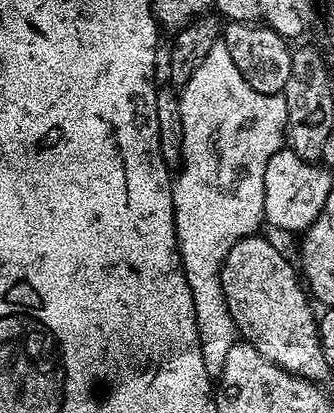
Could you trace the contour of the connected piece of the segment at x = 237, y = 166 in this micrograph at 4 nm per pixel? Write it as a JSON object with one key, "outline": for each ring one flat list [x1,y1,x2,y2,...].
{"outline":[[223,41,216,43,214,49,210,49,210,53,206,53,206,61,202,61,202,65,198,65,198,69,194,69,190,81,179,92,178,98,180,100,180,120,182,121,182,162,178,168,180,176,177,174,172,184,172,204,176,214,176,245,180,249,180,264,184,266,186,281,190,285,190,293,194,297,194,313,198,325,198,337,202,345,202,361,206,365,209,376,216,377,226,365,226,353,230,353,230,349,234,349,234,345,238,342,234,317,230,317,230,309,226,305,222,293,220,270,226,261,226,253,230,253,230,249,234,249,234,245,238,241,242,241,248,235,257,234,261,230,260,226,262,228,265,226,264,178,266,177,266,165,270,161,270,157,274,157,274,153,278,153,286,143,288,129,286,101,283,94,267,95,250,89,250,85,246,85,246,77,242,77,242,73,238,73,238,68,234,65,234,60,231,59]]}

